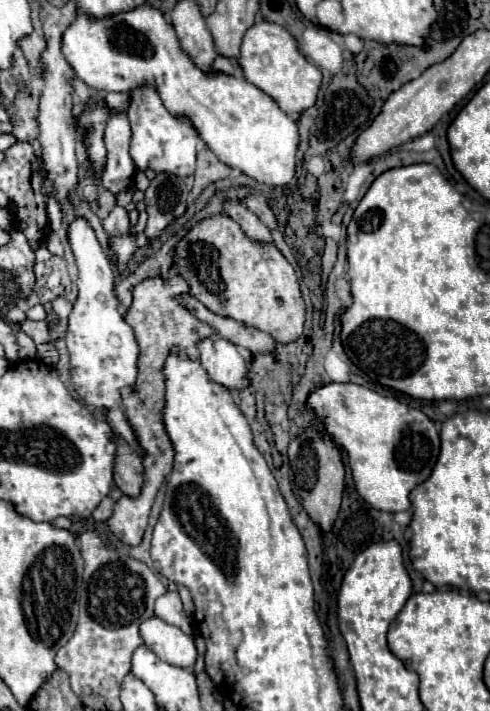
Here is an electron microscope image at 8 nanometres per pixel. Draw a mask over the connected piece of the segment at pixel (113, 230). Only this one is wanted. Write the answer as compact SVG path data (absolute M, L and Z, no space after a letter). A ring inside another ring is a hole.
M115 206L113 210L111 210L111 214L103 220L103 228L105 228L105 232L109 234L109 236L113 236L113 234L119 234L119 236L125 236L127 232L129 232L129 216L127 216L127 212L125 212L125 208L121 208L121 206Z

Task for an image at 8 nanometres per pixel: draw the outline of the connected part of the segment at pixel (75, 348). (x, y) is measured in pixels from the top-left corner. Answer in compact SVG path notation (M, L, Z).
M75 216L75 222L71 222L69 226L69 244L75 252L79 266L79 296L75 300L65 332L67 350L71 358L71 378L83 402L101 408L107 414L113 406L121 408L119 388L131 386L135 382L139 350L133 330L125 324L123 314L117 308L119 302L113 294L113 270L87 218Z

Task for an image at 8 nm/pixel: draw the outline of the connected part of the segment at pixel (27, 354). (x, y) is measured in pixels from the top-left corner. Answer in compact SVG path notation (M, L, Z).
M17 332L17 342L21 344L21 358L35 358L35 342L25 332Z

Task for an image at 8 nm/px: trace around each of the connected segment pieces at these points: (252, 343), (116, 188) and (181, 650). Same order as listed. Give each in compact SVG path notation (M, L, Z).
M185 298L185 302L187 306L191 306L191 310L195 310L195 318L199 318L201 322L207 322L213 330L217 330L217 334L221 334L221 338L243 346L251 354L275 350L275 340L269 334L263 334L263 330L255 330L255 326L247 326L243 322L217 316L195 298Z
M113 112L109 116L103 140L107 146L107 162L101 170L101 186L111 194L119 194L133 184L133 176L137 172L129 156L131 128L125 112Z
M151 616L141 622L139 634L147 648L151 648L161 660L179 666L191 668L197 658L197 648L191 636L187 636L181 628L163 622L157 616Z

